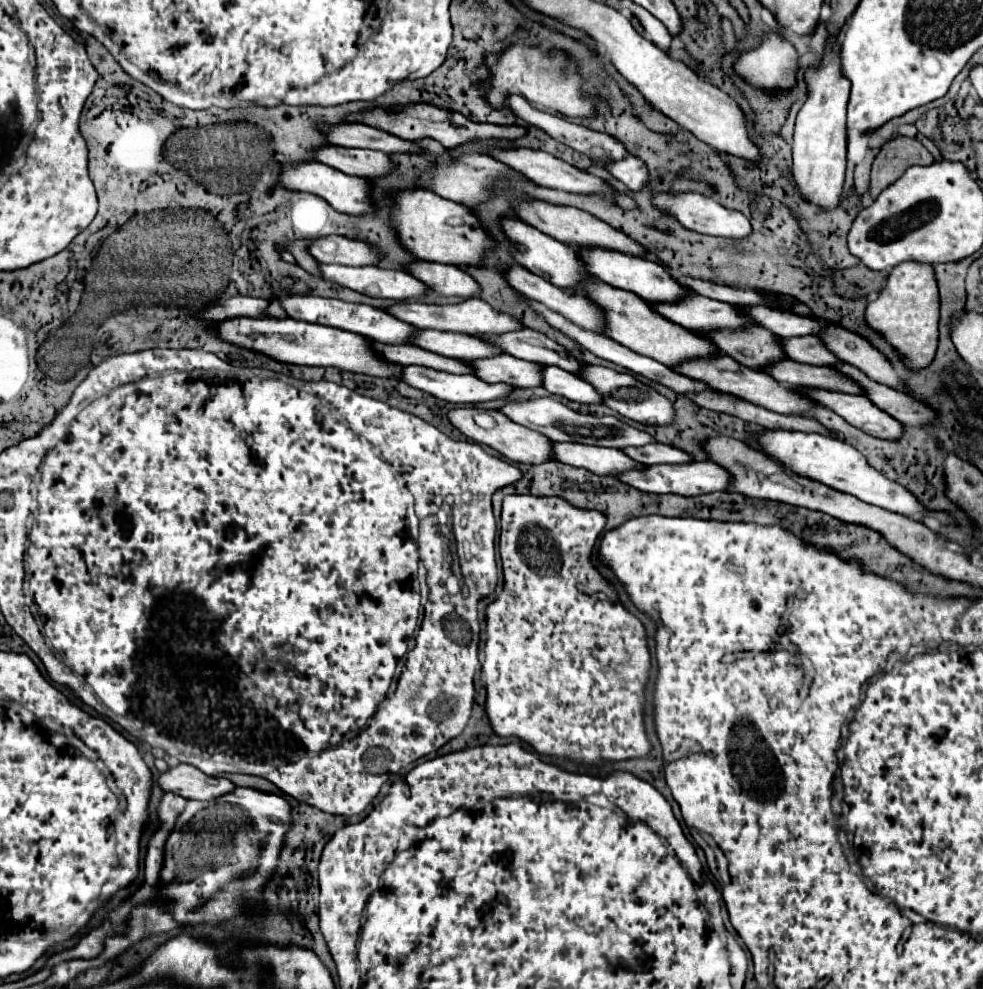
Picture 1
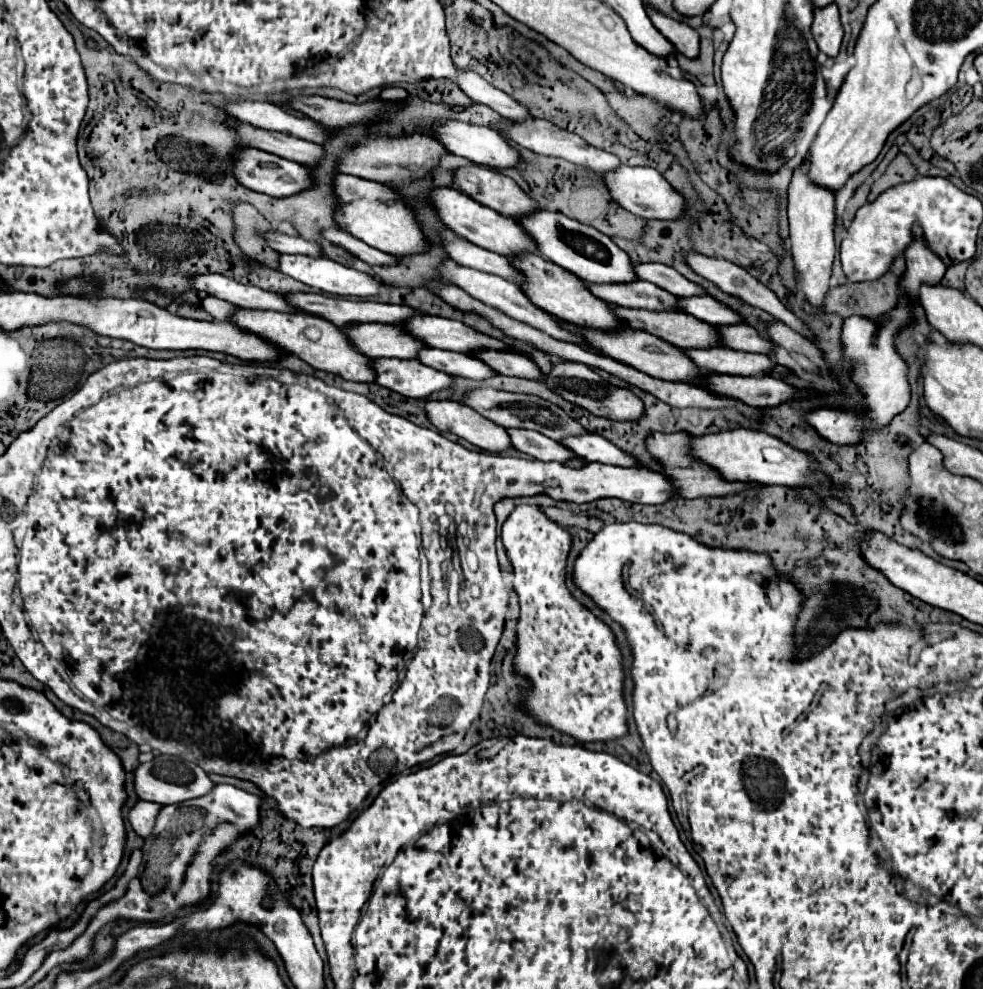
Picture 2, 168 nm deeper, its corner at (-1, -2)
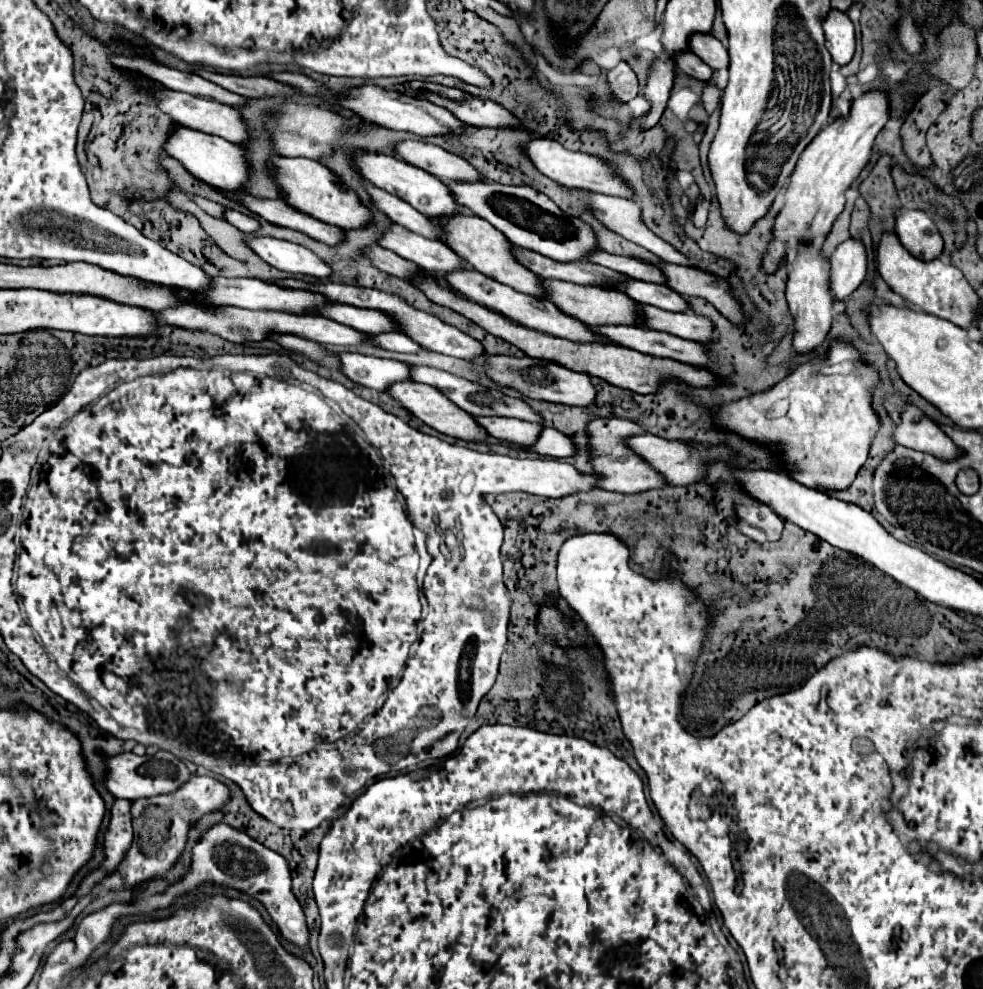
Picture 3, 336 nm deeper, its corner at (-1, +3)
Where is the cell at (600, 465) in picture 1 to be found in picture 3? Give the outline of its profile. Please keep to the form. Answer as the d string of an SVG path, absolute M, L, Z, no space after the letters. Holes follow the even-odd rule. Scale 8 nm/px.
M475 416L475 422L493 438L507 440L513 444L533 444L535 436L541 432L541 424L515 420L515 418L495 418L495 416Z

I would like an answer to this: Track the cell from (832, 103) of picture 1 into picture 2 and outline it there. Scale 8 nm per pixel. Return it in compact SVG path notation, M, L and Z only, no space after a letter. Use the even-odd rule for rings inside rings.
M809 157L795 167L791 185L787 189L787 217L791 235L791 253L797 273L801 275L801 287L809 303L821 307L829 289L831 265L835 257L835 193L809 179Z

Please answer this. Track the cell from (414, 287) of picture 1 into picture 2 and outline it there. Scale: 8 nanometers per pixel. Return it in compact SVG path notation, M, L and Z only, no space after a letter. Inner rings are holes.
M281 255L281 263L279 263L279 271L301 281L307 283L319 291L331 293L331 295L357 295L357 297L377 297L381 293L381 289L385 287L385 283L377 277L371 277L367 273L361 273L357 269L345 267L337 261L331 261L327 257L307 257L307 255Z

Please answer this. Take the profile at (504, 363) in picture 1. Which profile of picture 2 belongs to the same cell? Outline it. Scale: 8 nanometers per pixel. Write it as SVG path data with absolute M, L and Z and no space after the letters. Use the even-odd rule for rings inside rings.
M427 347L419 355L419 361L427 367L437 369L437 371L443 371L443 373L449 373L449 375L455 375L455 377L475 379L475 381L485 381L485 379L499 375L487 363L483 363L481 359L467 355L467 353L453 353L453 351L429 349Z

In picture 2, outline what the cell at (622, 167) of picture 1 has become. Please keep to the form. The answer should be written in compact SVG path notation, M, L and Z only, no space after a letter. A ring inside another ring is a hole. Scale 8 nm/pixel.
M531 119L531 121L525 121L525 123L513 123L511 127L505 127L507 131L507 137L513 139L517 145L525 147L525 149L531 149L539 155L551 155L551 157L563 157L575 165L583 165L595 173L609 173L609 171L615 171L621 161L617 155L613 153L607 153L603 149L597 149L593 145L589 145L583 137L575 135L575 133L569 133L565 129L559 129L557 125L553 125L551 121L545 121L545 119Z

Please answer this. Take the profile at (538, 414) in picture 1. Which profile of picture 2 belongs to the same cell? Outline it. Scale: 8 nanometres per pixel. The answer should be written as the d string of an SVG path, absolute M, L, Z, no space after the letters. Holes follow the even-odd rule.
M483 387L483 389L477 389L477 391L471 391L465 399L463 399L465 405L469 405L471 409L475 409L477 413L481 413L483 417L511 429L533 429L533 431L539 431L555 441L563 441L567 437L579 437L579 435L593 435L595 431L589 431L585 429L581 423L577 423L571 415L567 415L561 407L553 405L551 401L545 401L537 395L521 395L521 393L507 393L507 391L497 391L497 389L491 389L491 387Z

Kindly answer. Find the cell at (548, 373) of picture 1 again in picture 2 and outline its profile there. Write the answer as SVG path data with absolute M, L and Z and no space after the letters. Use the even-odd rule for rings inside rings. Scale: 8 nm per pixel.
M493 349L487 353L475 353L475 357L479 357L481 361L487 361L487 365L491 365L501 375L545 383L545 373L529 357L515 355L515 353L495 353Z

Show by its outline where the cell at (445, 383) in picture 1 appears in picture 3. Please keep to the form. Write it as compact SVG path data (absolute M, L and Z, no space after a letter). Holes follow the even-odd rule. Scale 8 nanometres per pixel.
M335 352L339 356L339 372L345 374L355 384L385 390L391 382L409 380L409 364L397 360L385 360L375 356L365 356L357 352Z

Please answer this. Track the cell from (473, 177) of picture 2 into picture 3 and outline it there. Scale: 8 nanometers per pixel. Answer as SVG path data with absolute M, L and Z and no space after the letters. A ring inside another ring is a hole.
M403 140L393 144L393 152L397 158L429 172L431 176L443 182L481 178L479 172L475 172L475 168L471 168L465 160L459 160L459 156L451 156L449 152L443 152L443 148L435 144L427 144L421 140Z

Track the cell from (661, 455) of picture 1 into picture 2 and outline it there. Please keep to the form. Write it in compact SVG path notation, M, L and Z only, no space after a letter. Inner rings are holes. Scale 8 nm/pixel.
M587 435L587 437L575 437L575 441L563 443L569 449L575 449L575 455L583 457L585 461L593 463L607 463L607 465L619 465L619 467L639 467L637 457L627 453L625 449L613 445L601 435Z

